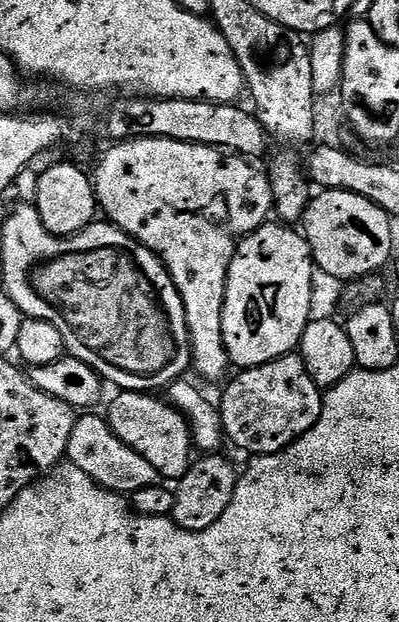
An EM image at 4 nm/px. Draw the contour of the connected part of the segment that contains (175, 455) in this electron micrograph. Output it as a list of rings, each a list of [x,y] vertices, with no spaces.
[[[124,390],[116,394],[118,396],[110,402],[109,412],[107,411],[109,429],[120,440],[127,442],[131,450],[143,454],[143,458],[147,458],[147,462],[151,462],[151,466],[157,471],[158,477],[170,480],[169,482],[183,479],[195,456],[193,434],[185,415],[162,397],[161,401],[157,394]]]

